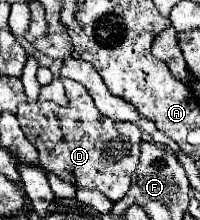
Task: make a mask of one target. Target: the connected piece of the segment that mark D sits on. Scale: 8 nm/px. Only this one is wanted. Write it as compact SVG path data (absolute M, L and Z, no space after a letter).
M61 79L69 103L63 107L51 101L19 105L17 119L25 137L37 147L41 167L57 173L75 187L91 187L105 193L113 203L129 191L131 173L139 163L141 129L131 123L105 119L83 85L71 79Z

